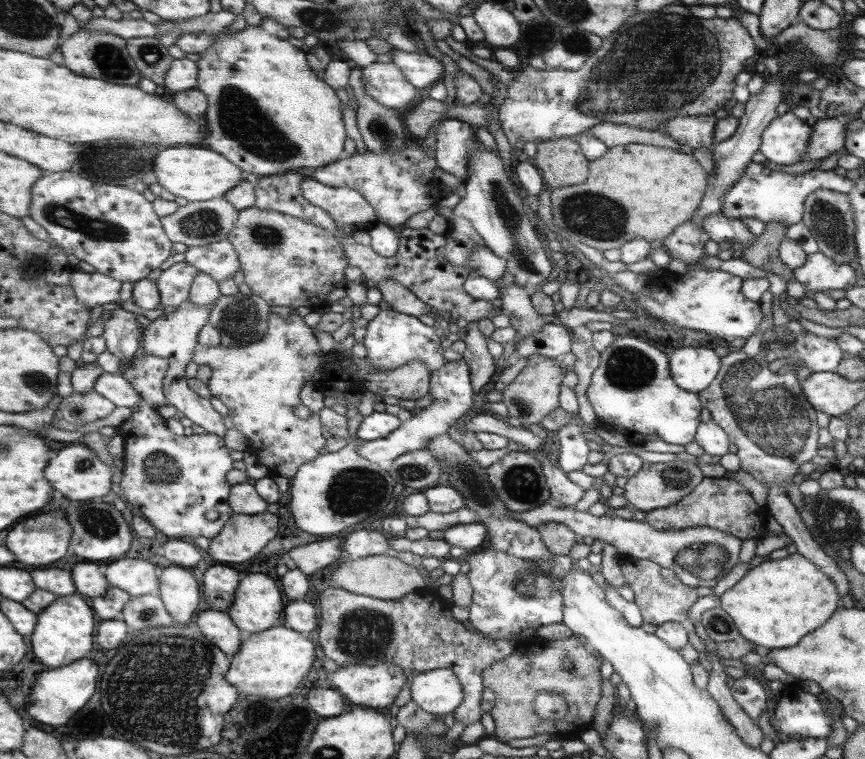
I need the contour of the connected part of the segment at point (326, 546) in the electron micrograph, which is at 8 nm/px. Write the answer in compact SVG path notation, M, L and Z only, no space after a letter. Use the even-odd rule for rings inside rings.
M323 540L323 542L313 542L309 546L303 546L303 548L295 548L289 554L299 570L309 575L332 566L341 556L341 552L343 552L343 542Z

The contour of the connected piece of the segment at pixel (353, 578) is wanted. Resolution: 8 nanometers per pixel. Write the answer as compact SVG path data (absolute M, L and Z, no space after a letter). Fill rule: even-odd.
M385 554L369 556L361 560L355 560L355 562L351 560L351 562L341 563L332 572L331 578L335 587L383 601L399 600L409 592L421 590L425 586L423 578L419 576L419 572L415 568L403 564L399 561L399 558Z

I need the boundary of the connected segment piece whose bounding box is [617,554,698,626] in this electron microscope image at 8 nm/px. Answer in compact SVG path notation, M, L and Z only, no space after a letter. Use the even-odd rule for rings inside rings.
M617 554L619 570L625 578L626 586L633 591L634 604L639 608L643 623L657 626L661 623L681 622L691 604L697 600L696 588L687 587L670 569L655 565L653 561L638 560L634 557Z

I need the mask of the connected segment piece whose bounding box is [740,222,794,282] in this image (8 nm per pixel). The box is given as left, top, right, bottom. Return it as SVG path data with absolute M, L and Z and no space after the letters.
M765 223L762 233L742 252L741 259L751 266L776 274L785 282L794 279L792 270L778 256L778 246L785 237L785 223Z

